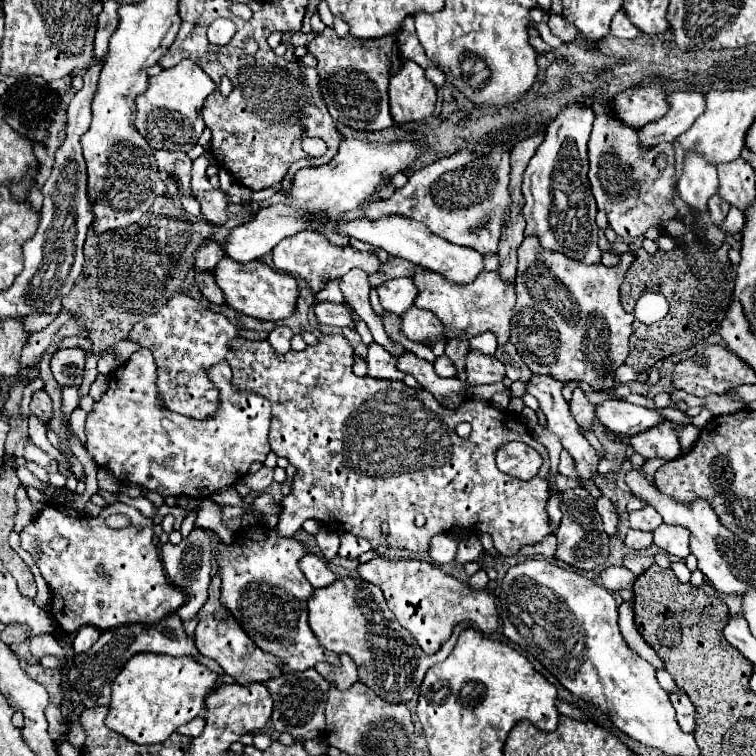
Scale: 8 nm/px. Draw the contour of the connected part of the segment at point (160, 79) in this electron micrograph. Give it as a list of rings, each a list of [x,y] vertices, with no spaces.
[[[181,60],[177,66],[161,70],[161,74],[149,78],[145,94],[139,94],[135,98],[137,132],[149,142],[153,150],[191,150],[205,130],[201,118],[203,102],[215,88],[215,82],[191,60]]]

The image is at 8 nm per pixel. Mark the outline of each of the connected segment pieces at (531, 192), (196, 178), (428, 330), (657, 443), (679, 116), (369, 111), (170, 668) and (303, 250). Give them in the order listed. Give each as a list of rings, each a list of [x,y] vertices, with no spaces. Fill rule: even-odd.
[[[583,104],[567,106],[555,122],[549,124],[545,140],[531,158],[523,174],[523,216],[527,222],[525,236],[537,236],[543,250],[563,252],[571,260],[585,264],[601,262],[601,250],[597,246],[597,204],[591,194],[587,170],[587,142],[593,128],[595,114]]]
[[[203,154],[197,160],[193,160],[191,168],[191,188],[195,188],[195,198],[201,204],[201,214],[207,222],[223,226],[227,222],[227,196],[221,190],[215,190],[207,176],[205,170],[210,165],[209,158]]]
[[[411,306],[411,310],[401,314],[401,332],[419,344],[429,344],[431,350],[437,354],[437,357],[443,356],[445,350],[445,336],[443,336],[443,326],[439,320],[417,306]]]
[[[665,420],[663,424],[657,424],[655,428],[649,428],[647,432],[631,436],[631,446],[635,448],[635,452],[645,456],[647,460],[649,458],[673,460],[681,454],[681,444],[679,444],[679,436],[675,428],[677,428],[675,422]]]
[[[673,92],[667,96],[669,110],[667,114],[647,124],[641,132],[641,144],[645,148],[653,148],[661,142],[673,142],[677,136],[681,136],[685,130],[691,128],[697,116],[703,114],[705,108],[705,94],[699,92]]]
[[[325,28],[307,44],[307,52],[319,62],[319,88],[335,122],[361,132],[377,132],[393,124],[387,86],[389,78],[401,68],[395,36],[385,36],[379,40],[355,40],[351,36],[337,38],[331,28]]]
[[[135,654],[111,684],[111,704],[105,724],[135,744],[161,744],[181,724],[187,724],[201,714],[205,696],[215,686],[217,678],[217,672],[191,656]]]
[[[307,230],[297,232],[295,236],[289,236],[289,238],[281,240],[277,244],[277,248],[273,248],[271,256],[273,256],[273,264],[275,264],[277,270],[301,276],[307,282],[307,286],[309,286],[309,290],[313,294],[323,290],[331,280],[337,280],[337,278],[345,276],[351,268],[361,268],[367,274],[375,274],[379,270],[379,266],[381,266],[379,258],[373,252],[359,252],[353,246],[341,248],[341,246],[331,244],[323,234],[307,232]]]

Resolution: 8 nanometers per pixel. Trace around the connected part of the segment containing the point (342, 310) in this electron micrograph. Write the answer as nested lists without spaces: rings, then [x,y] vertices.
[[[321,302],[313,304],[313,312],[321,324],[327,326],[337,326],[337,328],[353,328],[355,330],[355,318],[351,312],[345,308],[345,304],[331,304],[331,302]]]

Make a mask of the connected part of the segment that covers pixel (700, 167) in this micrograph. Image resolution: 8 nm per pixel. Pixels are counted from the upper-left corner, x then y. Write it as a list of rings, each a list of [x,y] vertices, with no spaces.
[[[687,154],[685,156],[685,170],[683,170],[683,176],[677,184],[677,190],[679,190],[681,200],[685,204],[689,204],[697,214],[707,212],[709,198],[713,194],[717,194],[717,190],[719,190],[715,166],[707,164],[697,154]]]

